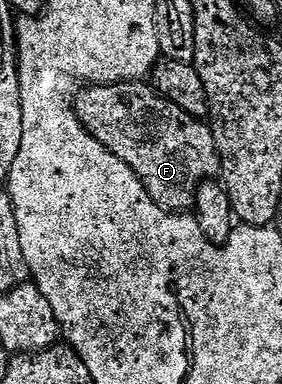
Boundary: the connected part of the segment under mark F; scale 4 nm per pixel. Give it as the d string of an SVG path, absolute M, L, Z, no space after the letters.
M138 80L89 84L82 90L76 95L75 109L83 128L139 176L151 200L164 210L188 211L198 184L220 175L221 158L208 125L162 98L152 85Z

